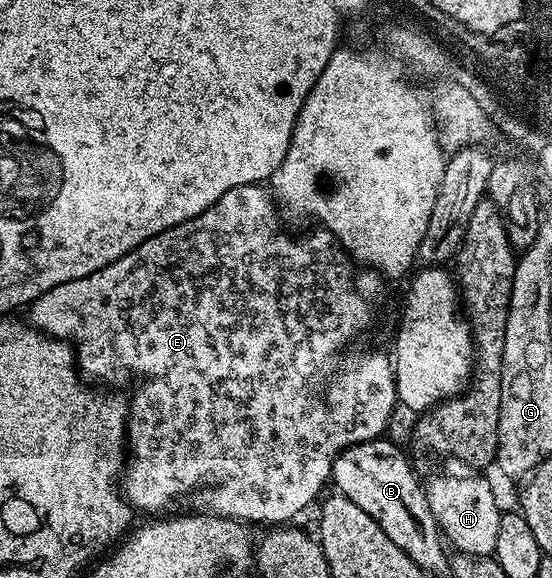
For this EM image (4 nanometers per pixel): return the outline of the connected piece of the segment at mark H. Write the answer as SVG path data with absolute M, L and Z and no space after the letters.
M470 474L474 476L434 476L429 481L425 481L424 487L428 506L438 523L438 530L442 533L445 543L451 549L472 554L473 556L493 557L496 550L496 534L500 534L500 522L502 512L498 508L498 500L494 497L494 492L490 489L488 481L482 474Z

